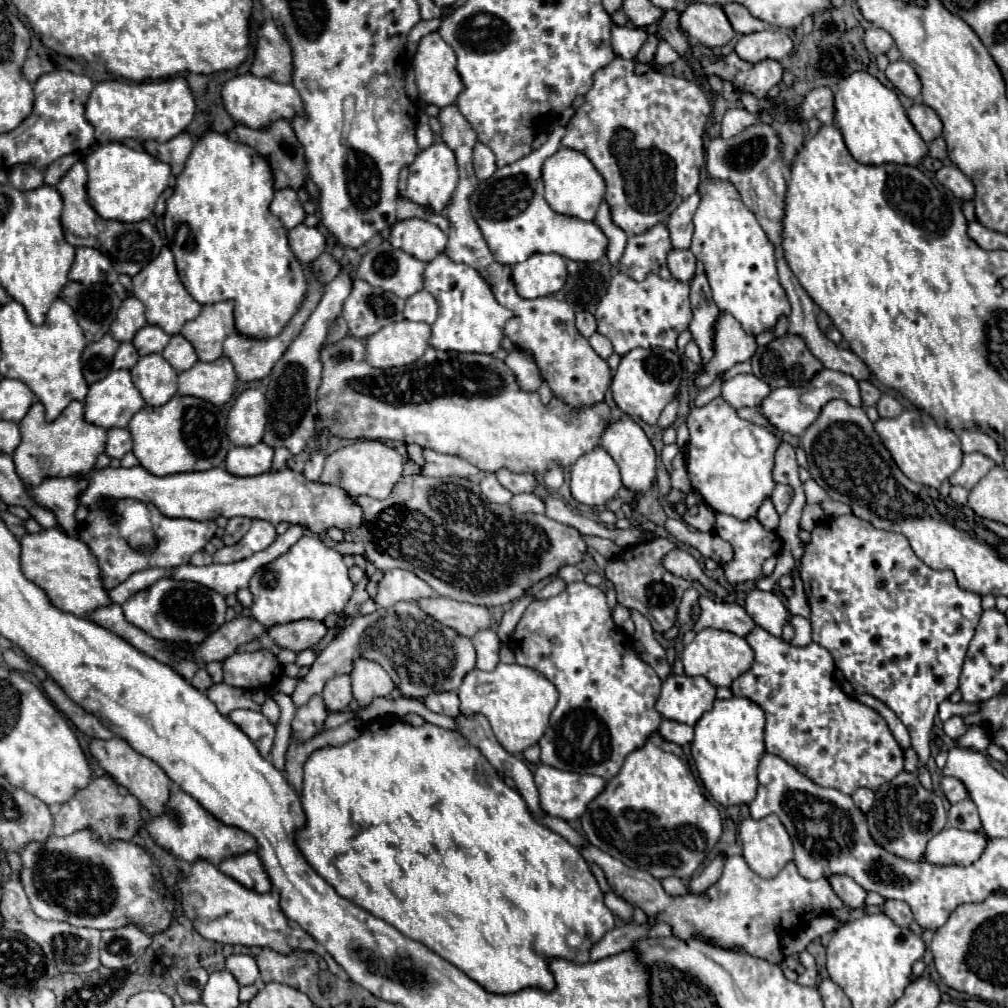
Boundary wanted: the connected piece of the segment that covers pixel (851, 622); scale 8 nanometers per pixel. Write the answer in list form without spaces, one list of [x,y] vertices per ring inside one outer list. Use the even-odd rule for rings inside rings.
[[[854,514],[848,516],[840,516],[840,518],[826,518],[824,522],[820,522],[814,530],[812,530],[812,540],[806,546],[806,552],[802,556],[802,568],[800,568],[800,576],[804,582],[804,592],[806,592],[806,600],[810,604],[810,622],[812,622],[812,640],[820,646],[824,646],[834,662],[836,668],[844,674],[846,680],[850,680],[850,684],[854,684],[854,690],[860,694],[872,694],[874,698],[882,700],[886,706],[890,706],[898,718],[904,722],[904,726],[910,732],[912,738],[912,748],[918,754],[918,770],[922,770],[930,758],[930,742],[932,742],[932,726],[934,726],[934,716],[938,714],[938,704],[946,698],[950,698],[950,694],[958,688],[958,676],[964,664],[964,656],[968,650],[968,644],[976,632],[978,620],[982,616],[982,606],[980,606],[980,596],[968,590],[962,590],[956,582],[956,576],[952,570],[932,570],[928,568],[910,548],[910,542],[904,534],[896,534],[896,532],[886,532],[886,530],[878,530],[874,528],[870,522],[866,520],[858,520]]]

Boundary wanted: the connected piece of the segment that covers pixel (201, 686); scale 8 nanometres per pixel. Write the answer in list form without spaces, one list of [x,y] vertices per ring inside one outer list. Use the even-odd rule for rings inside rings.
[[[202,666],[196,674],[194,674],[194,678],[190,680],[190,684],[194,686],[194,688],[198,688],[200,692],[204,692],[206,688],[210,688],[210,684],[212,684],[212,680],[210,680],[210,674],[206,672],[206,668]]]

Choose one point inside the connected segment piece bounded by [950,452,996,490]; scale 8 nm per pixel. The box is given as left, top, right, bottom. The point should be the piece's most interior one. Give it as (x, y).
(975, 466)

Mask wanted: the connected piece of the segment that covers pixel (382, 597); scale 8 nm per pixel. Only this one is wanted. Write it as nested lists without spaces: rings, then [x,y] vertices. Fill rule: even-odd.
[[[386,570],[384,578],[378,582],[378,596],[374,598],[378,606],[390,608],[402,600],[418,600],[418,596],[436,596],[436,592],[408,570]]]

